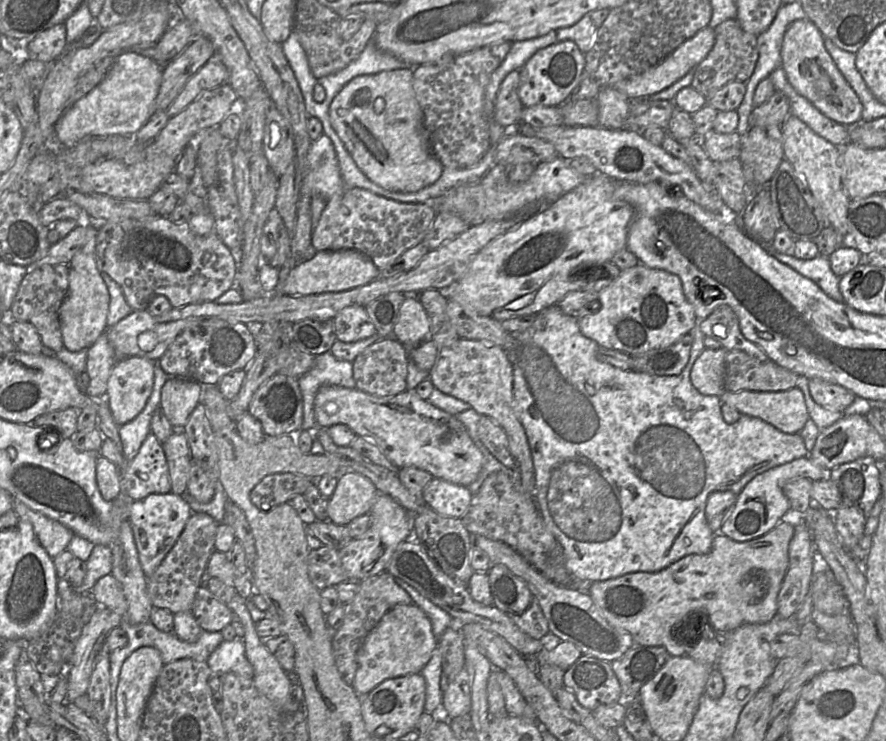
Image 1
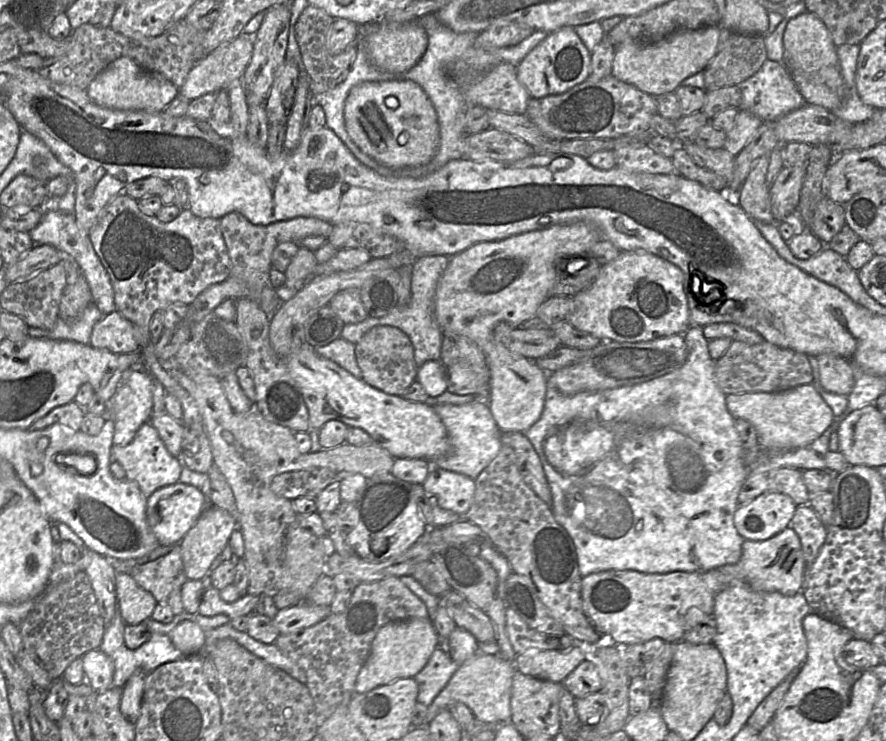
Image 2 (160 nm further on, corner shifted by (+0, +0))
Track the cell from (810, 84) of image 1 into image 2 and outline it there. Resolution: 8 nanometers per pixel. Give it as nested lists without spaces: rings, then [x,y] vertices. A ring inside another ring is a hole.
[[[808,11],[792,18],[786,26],[783,45],[782,63],[806,103],[822,106],[829,111],[837,108],[845,96],[845,83],[836,46],[824,22]]]

